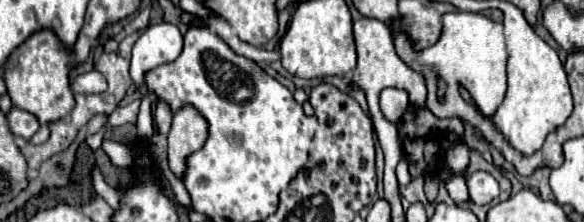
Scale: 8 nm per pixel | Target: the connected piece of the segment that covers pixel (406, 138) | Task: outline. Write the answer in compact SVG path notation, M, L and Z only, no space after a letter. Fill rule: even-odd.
M409 104L405 114L397 122L397 130L403 156L413 180L423 174L437 174L449 146L463 140L463 122L459 118L437 118L429 108L417 104Z

